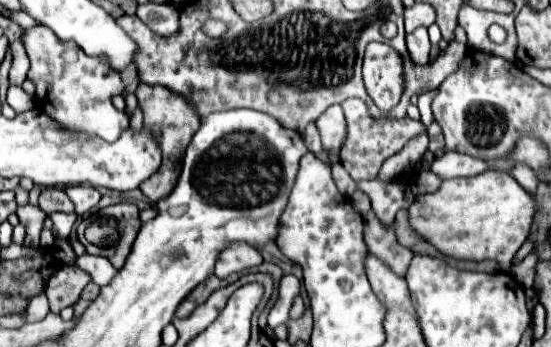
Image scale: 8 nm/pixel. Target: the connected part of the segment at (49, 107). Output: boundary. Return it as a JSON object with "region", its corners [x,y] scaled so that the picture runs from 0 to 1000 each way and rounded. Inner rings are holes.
{"region":[[[80,72],[44,89],[40,124],[58,182],[51,228],[65,239],[65,308],[105,349],[105,360],[185,395],[189,406],[211,406],[218,383],[232,372],[232,331],[214,320],[200,291],[203,274],[221,274],[229,245],[214,210],[192,199],[192,176],[171,176],[171,164],[156,164],[142,130],[131,118],[109,118],[98,89],[83,84]]]}

